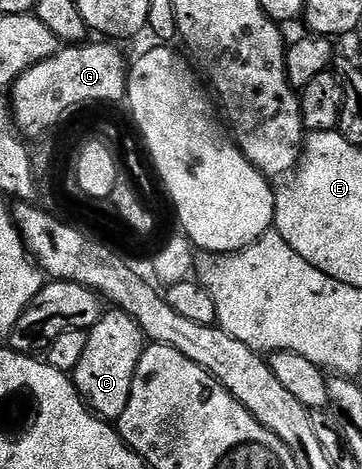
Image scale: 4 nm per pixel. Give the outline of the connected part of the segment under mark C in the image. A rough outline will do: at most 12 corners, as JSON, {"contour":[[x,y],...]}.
{"contour":[[108,309],[87,331],[73,381],[98,417],[118,420],[145,349]]}

